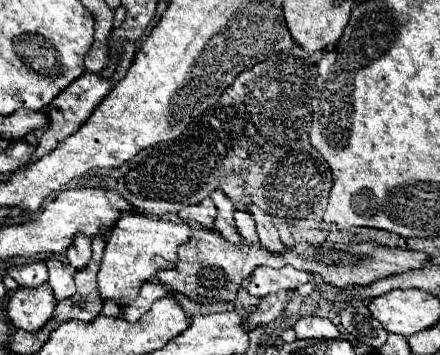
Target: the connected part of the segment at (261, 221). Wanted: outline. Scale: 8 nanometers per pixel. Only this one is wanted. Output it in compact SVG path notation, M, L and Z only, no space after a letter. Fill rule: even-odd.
M254 204L250 206L248 212L254 216L256 230L258 230L258 236L260 236L260 244L264 248L270 248L270 252L284 252L284 244L278 238L278 232L272 224L272 218L266 212L258 210L258 206L254 206Z

